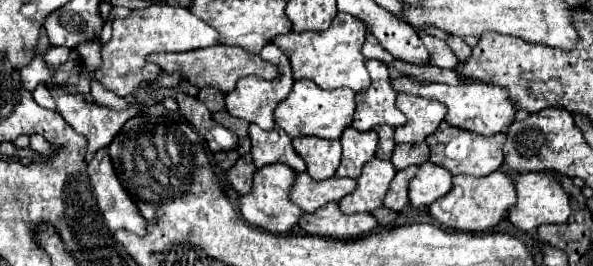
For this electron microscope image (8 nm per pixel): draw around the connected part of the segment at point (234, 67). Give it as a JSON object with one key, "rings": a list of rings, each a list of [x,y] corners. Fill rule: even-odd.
{"rings":[[[217,44],[217,46],[209,46],[209,48],[201,48],[201,50],[191,50],[191,52],[181,52],[181,54],[151,54],[149,62],[155,62],[163,68],[163,72],[173,74],[179,72],[185,76],[185,80],[191,80],[191,84],[195,84],[197,88],[213,86],[219,88],[223,92],[231,92],[237,86],[237,80],[243,76],[261,76],[265,80],[275,80],[279,76],[279,68],[273,66],[271,62],[263,60],[259,54],[249,54],[245,48],[239,46],[225,46],[225,44]]]}

